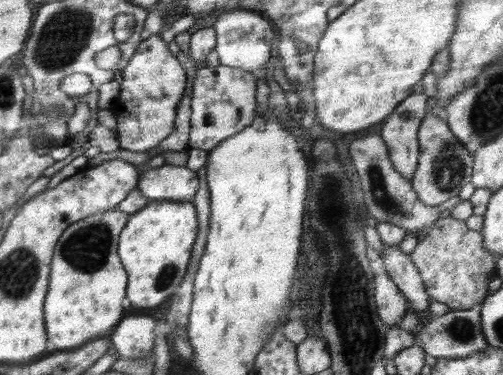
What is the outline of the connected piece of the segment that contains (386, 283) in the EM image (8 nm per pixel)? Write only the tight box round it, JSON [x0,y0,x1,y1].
[377,268,410,327]

